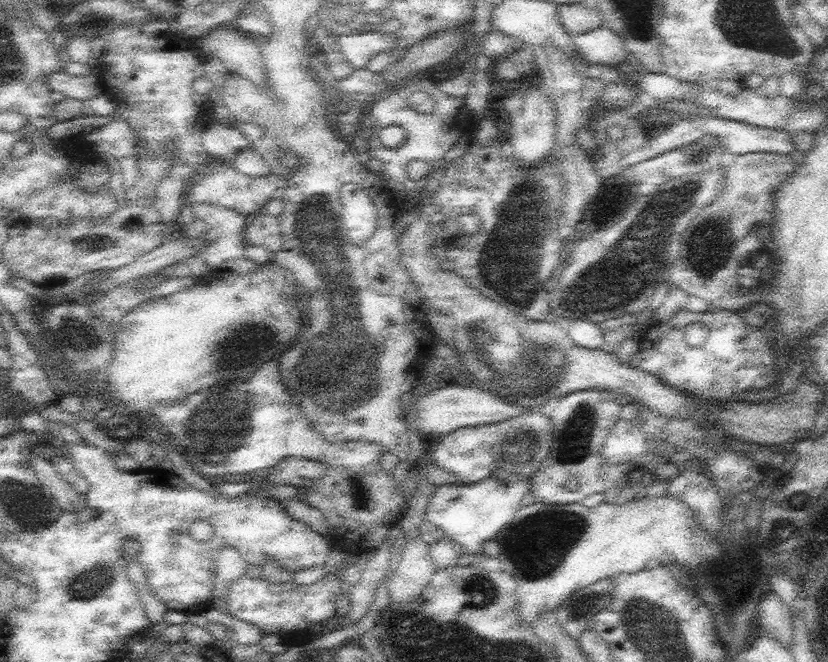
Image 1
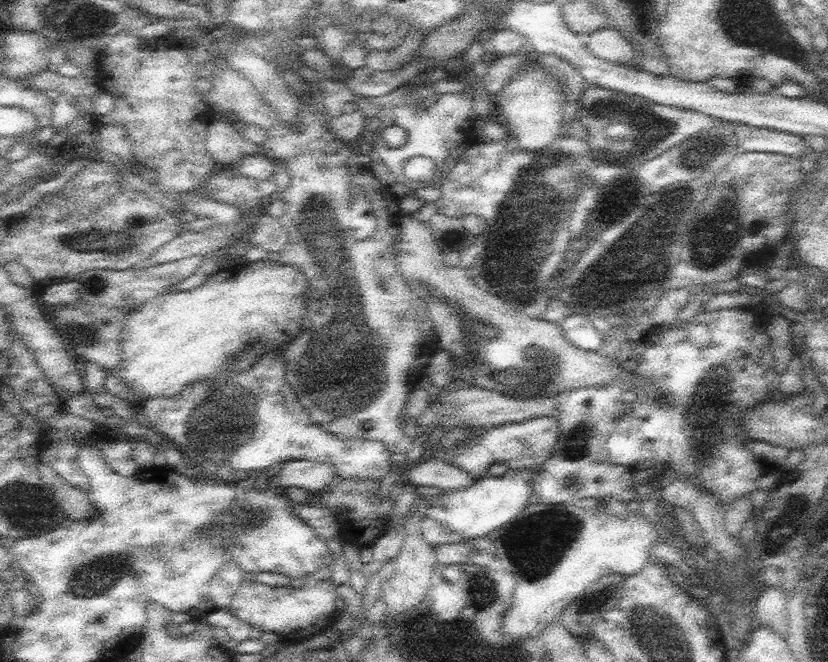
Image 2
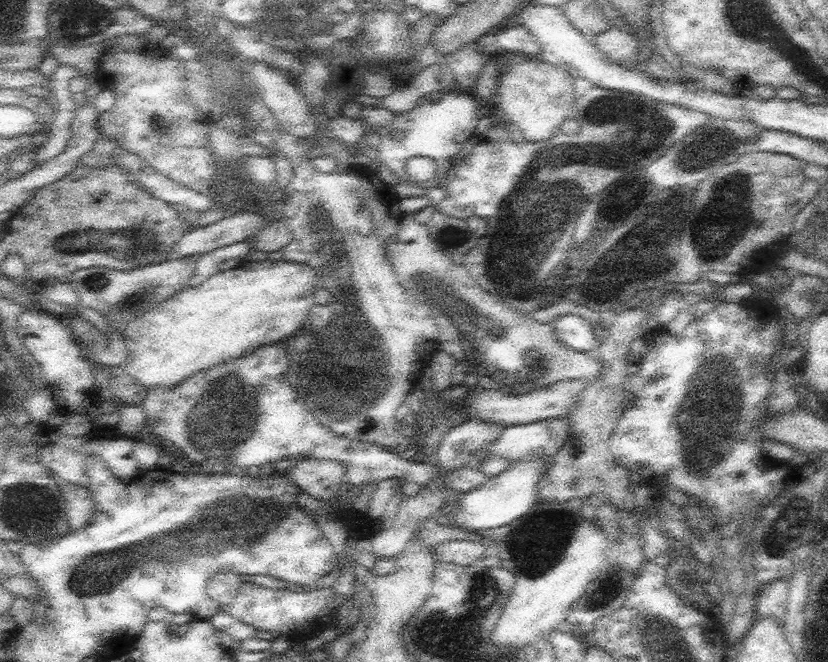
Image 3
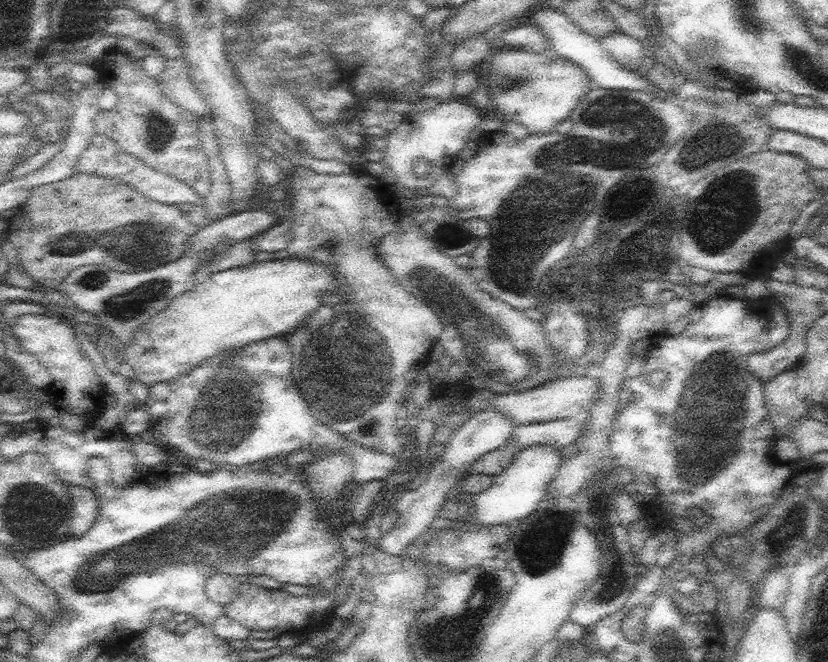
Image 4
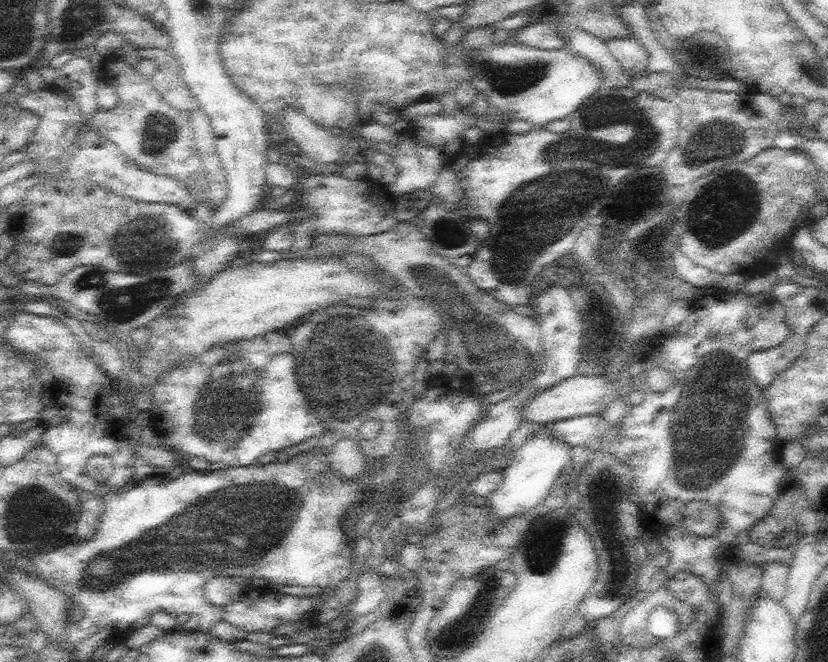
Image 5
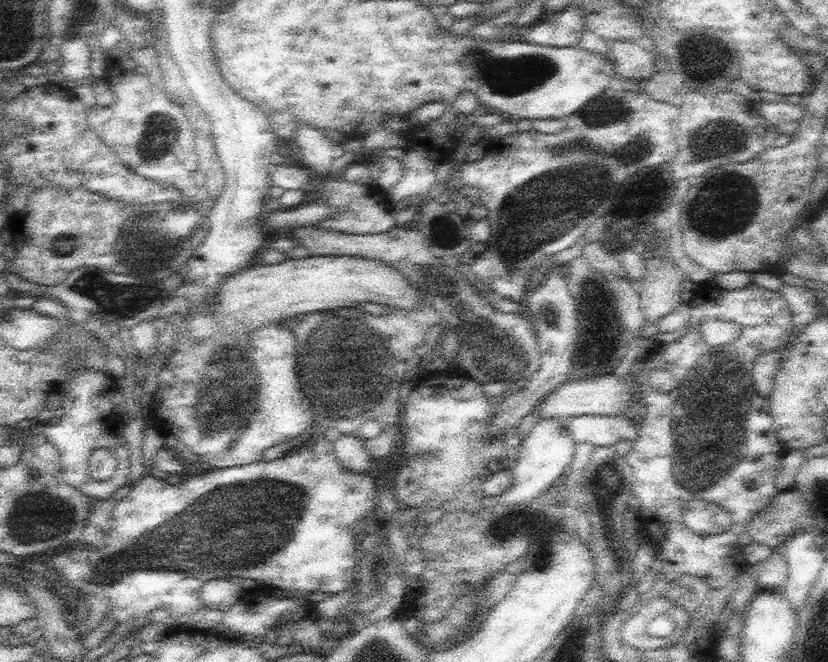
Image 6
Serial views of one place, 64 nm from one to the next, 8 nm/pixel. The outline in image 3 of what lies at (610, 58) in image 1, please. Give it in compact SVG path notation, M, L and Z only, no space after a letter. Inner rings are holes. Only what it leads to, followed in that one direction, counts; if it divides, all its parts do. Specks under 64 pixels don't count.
M611 26L611 30L605 30L603 34L597 34L593 42L597 44L599 50L603 50L607 54L607 58L613 58L623 68L639 66L637 64L637 44L639 44L639 40L631 32L623 32L623 30L617 30L615 26Z

